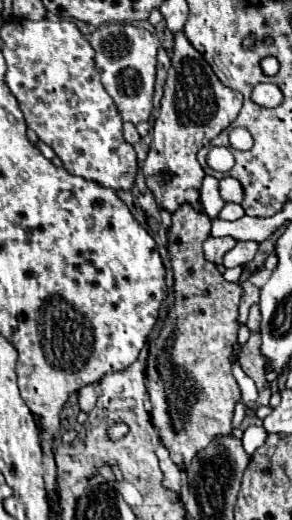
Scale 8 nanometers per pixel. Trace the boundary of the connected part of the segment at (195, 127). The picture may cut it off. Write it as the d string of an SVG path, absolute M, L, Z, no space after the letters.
M184 31L174 33L174 53L172 65L168 69L164 95L160 103L160 113L154 119L154 133L150 143L150 153L144 161L144 179L156 205L174 213L184 203L202 211L200 203L200 183L204 171L196 159L198 149L204 145L206 135L218 135L226 129L242 109L242 93L220 83L206 59L192 47Z

